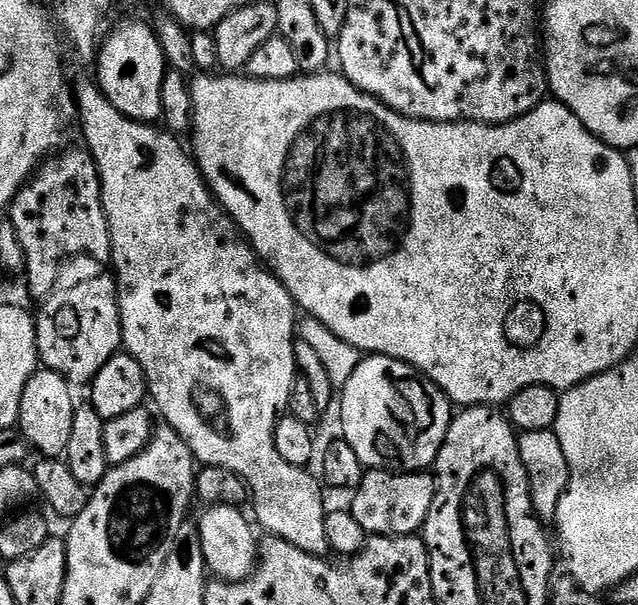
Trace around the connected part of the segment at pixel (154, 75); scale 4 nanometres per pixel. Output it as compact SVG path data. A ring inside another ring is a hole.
M140 21L122 22L117 33L112 31L105 36L98 49L99 57L100 62L97 63L96 69L100 72L98 84L104 93L104 97L110 99L110 103L114 103L114 107L118 107L118 111L122 111L122 115L126 115L130 119L145 123L159 122L162 117L163 79L170 66L164 60L164 52L159 39L156 37L155 28L151 24L143 25Z

